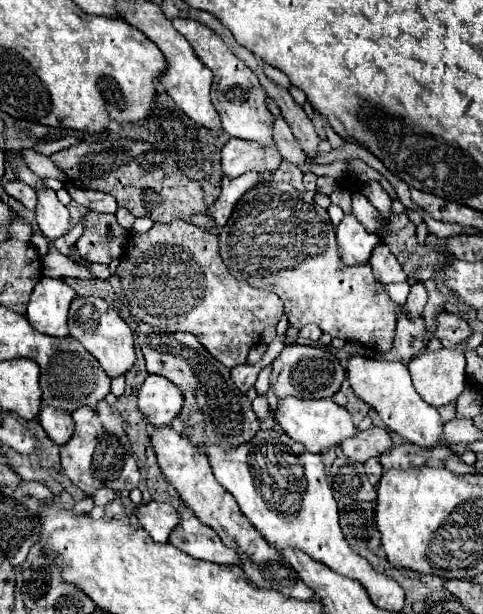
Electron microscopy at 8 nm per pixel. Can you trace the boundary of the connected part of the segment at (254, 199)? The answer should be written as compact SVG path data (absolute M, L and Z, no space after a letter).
M260 183L240 199L236 211L222 227L220 235L220 255L236 279L250 283L258 289L268 289L276 293L286 309L290 325L302 329L308 323L316 323L324 333L344 341L356 341L366 347L386 351L394 339L396 319L406 311L406 305L394 303L384 285L374 279L370 263L356 263L346 267L338 255L334 225L330 223L328 211L314 203L314 193L298 193L288 187L288 183Z

